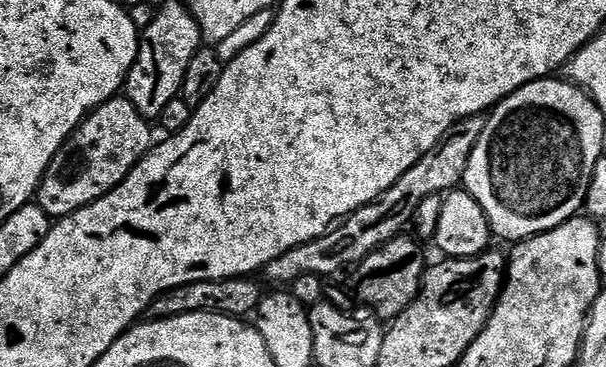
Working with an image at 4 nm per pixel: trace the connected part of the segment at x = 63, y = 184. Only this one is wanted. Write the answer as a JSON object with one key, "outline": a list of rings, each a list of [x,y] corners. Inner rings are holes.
{"outline":[[[115,98],[95,108],[52,158],[38,185],[36,202],[51,218],[70,216],[104,198],[145,158],[152,147],[151,121],[141,116],[125,98]]]}

